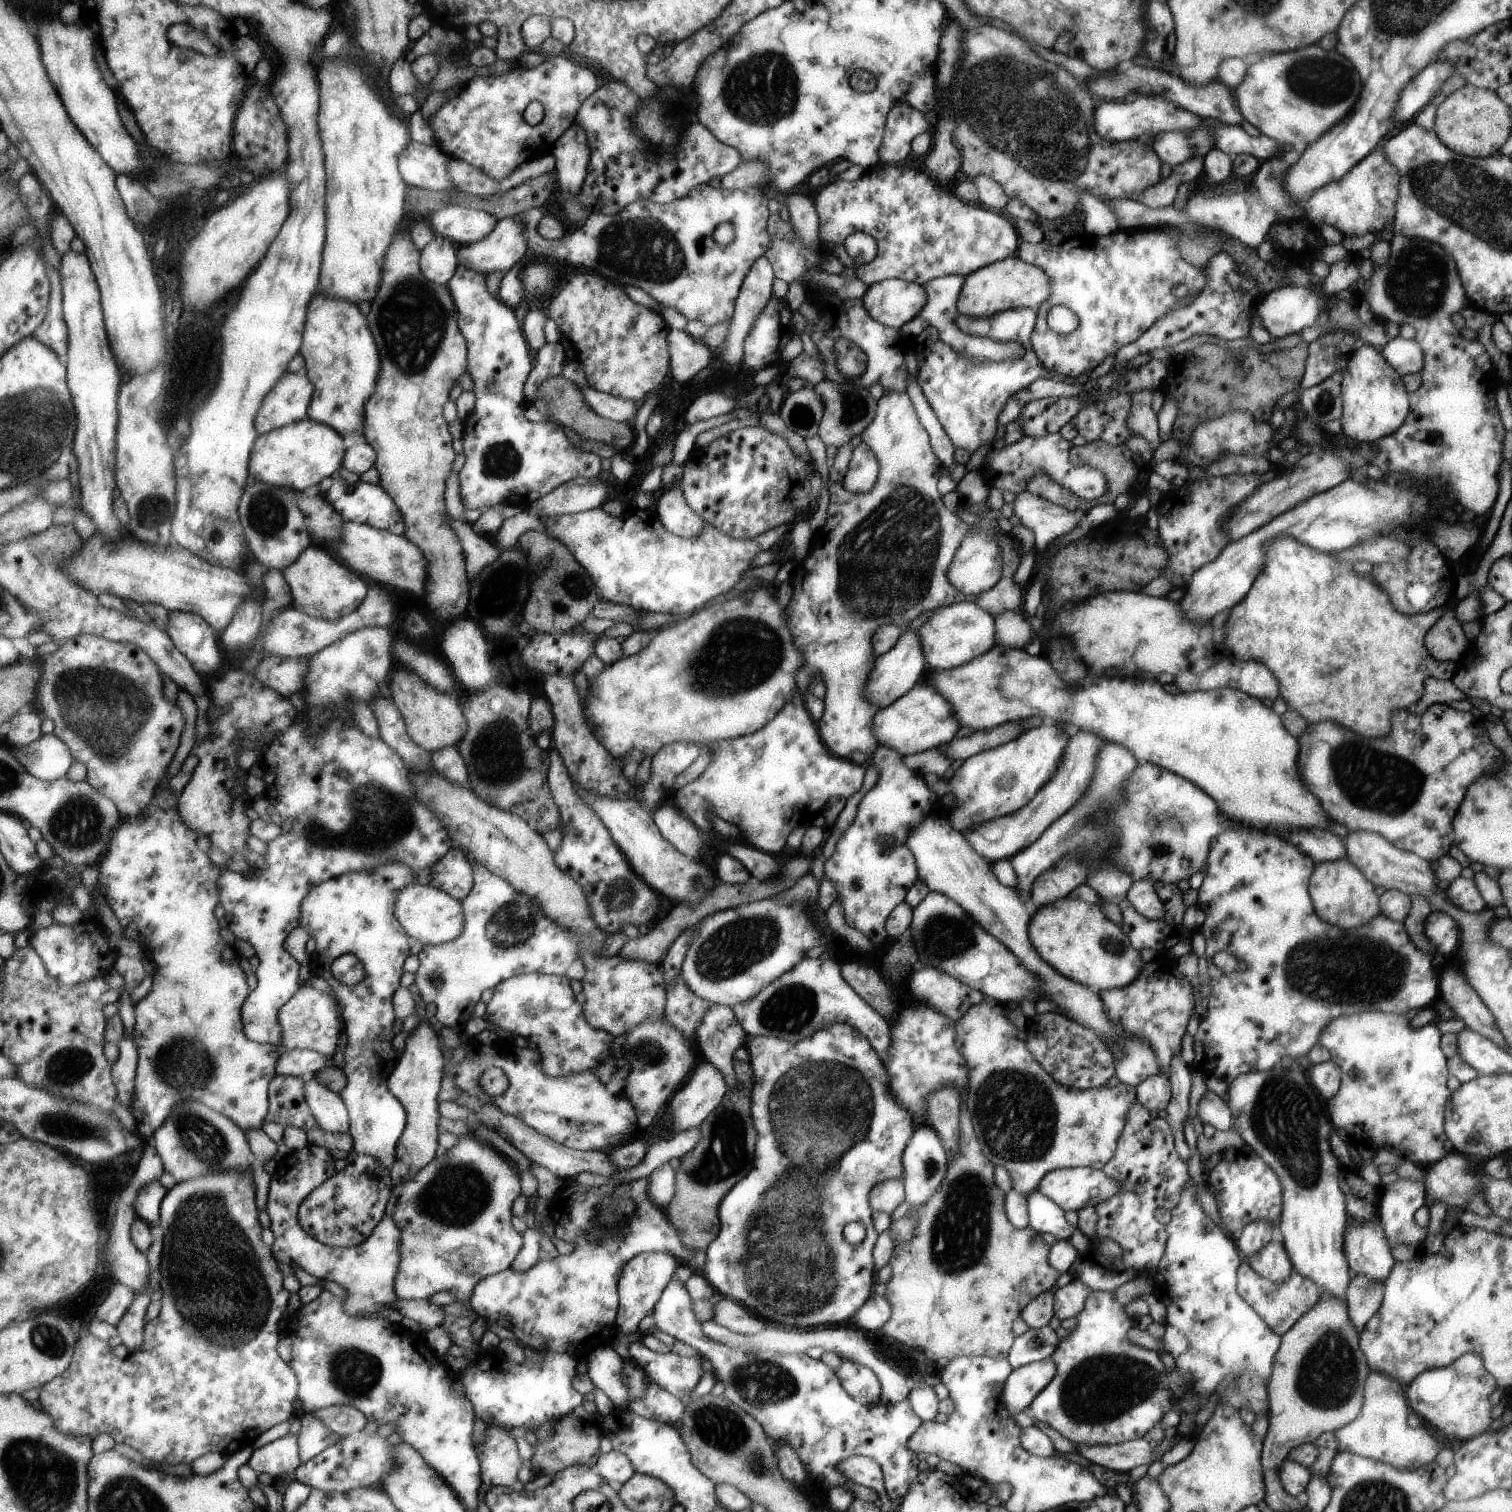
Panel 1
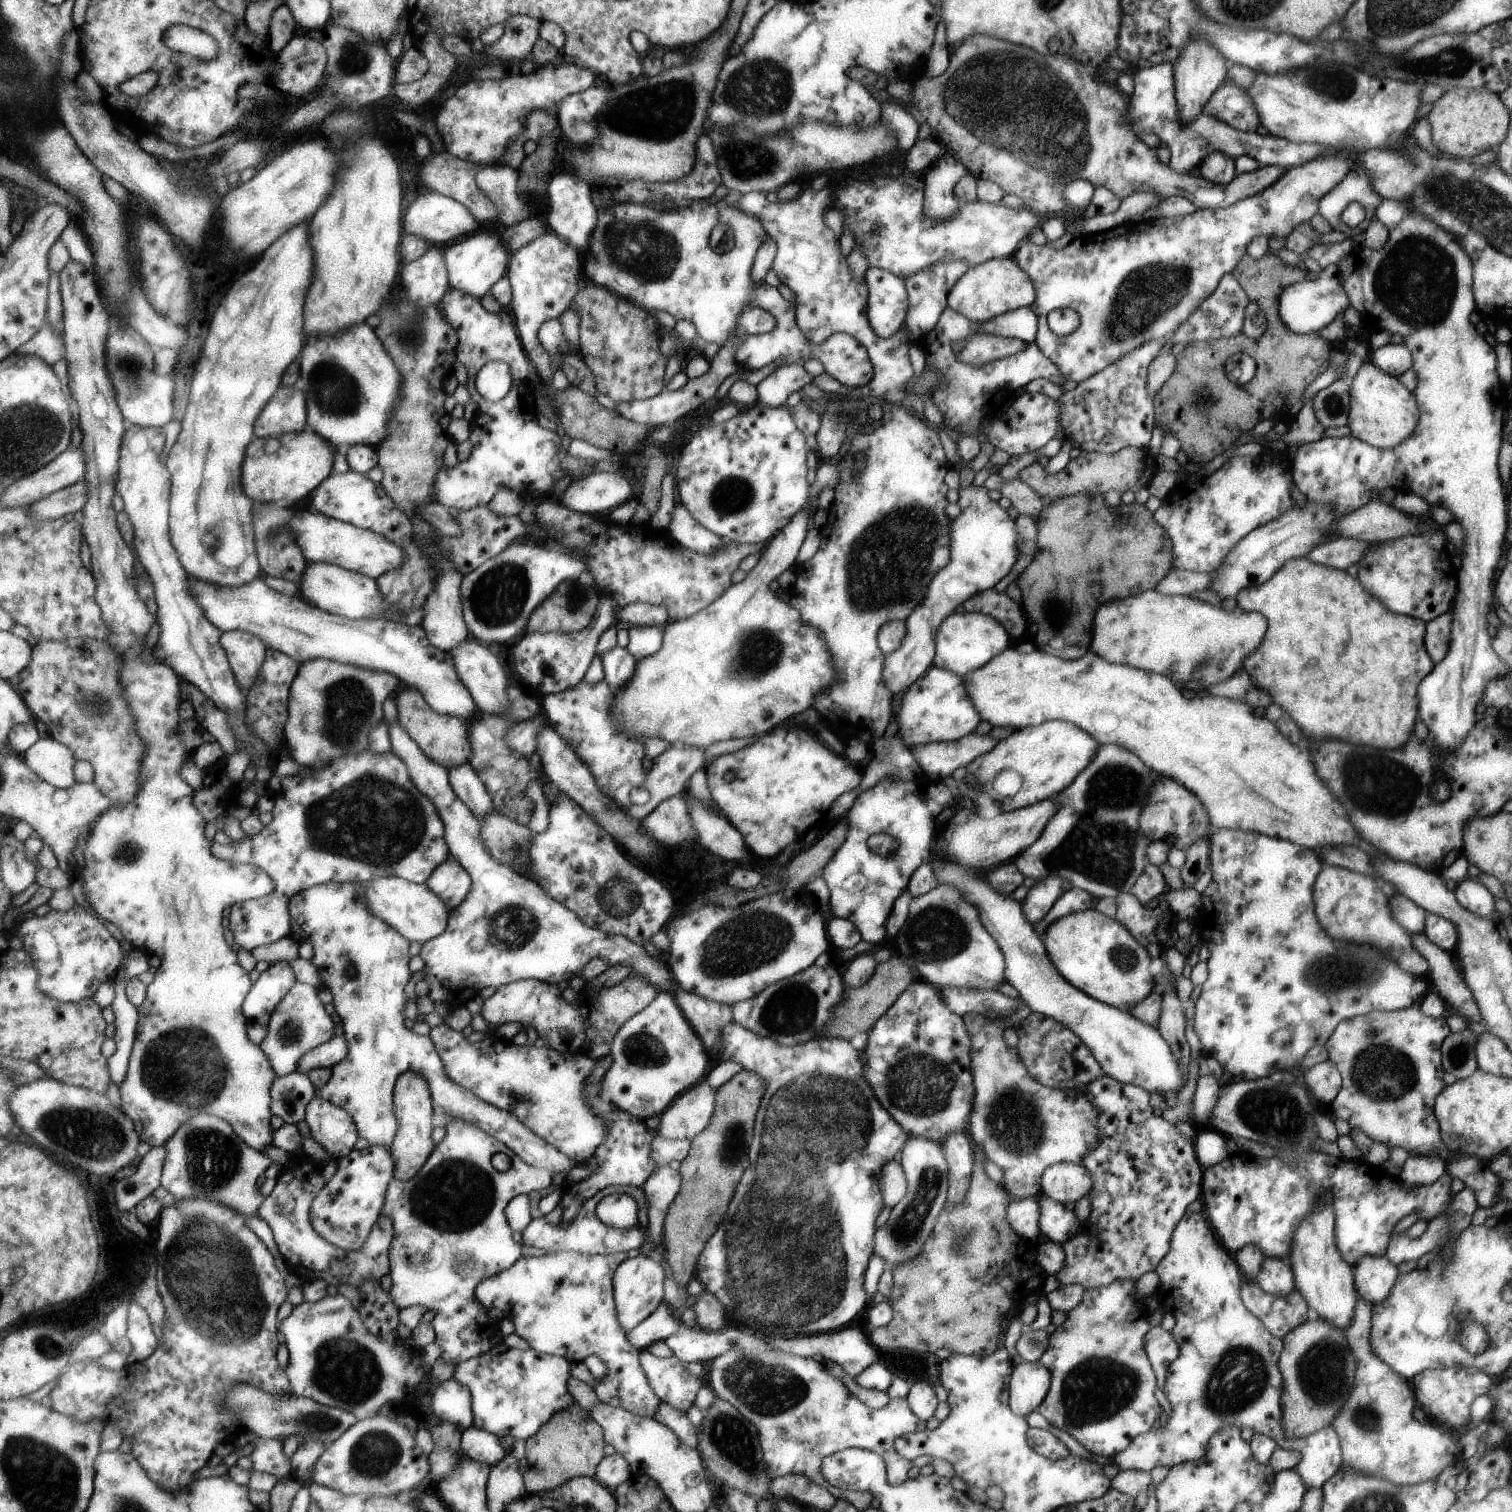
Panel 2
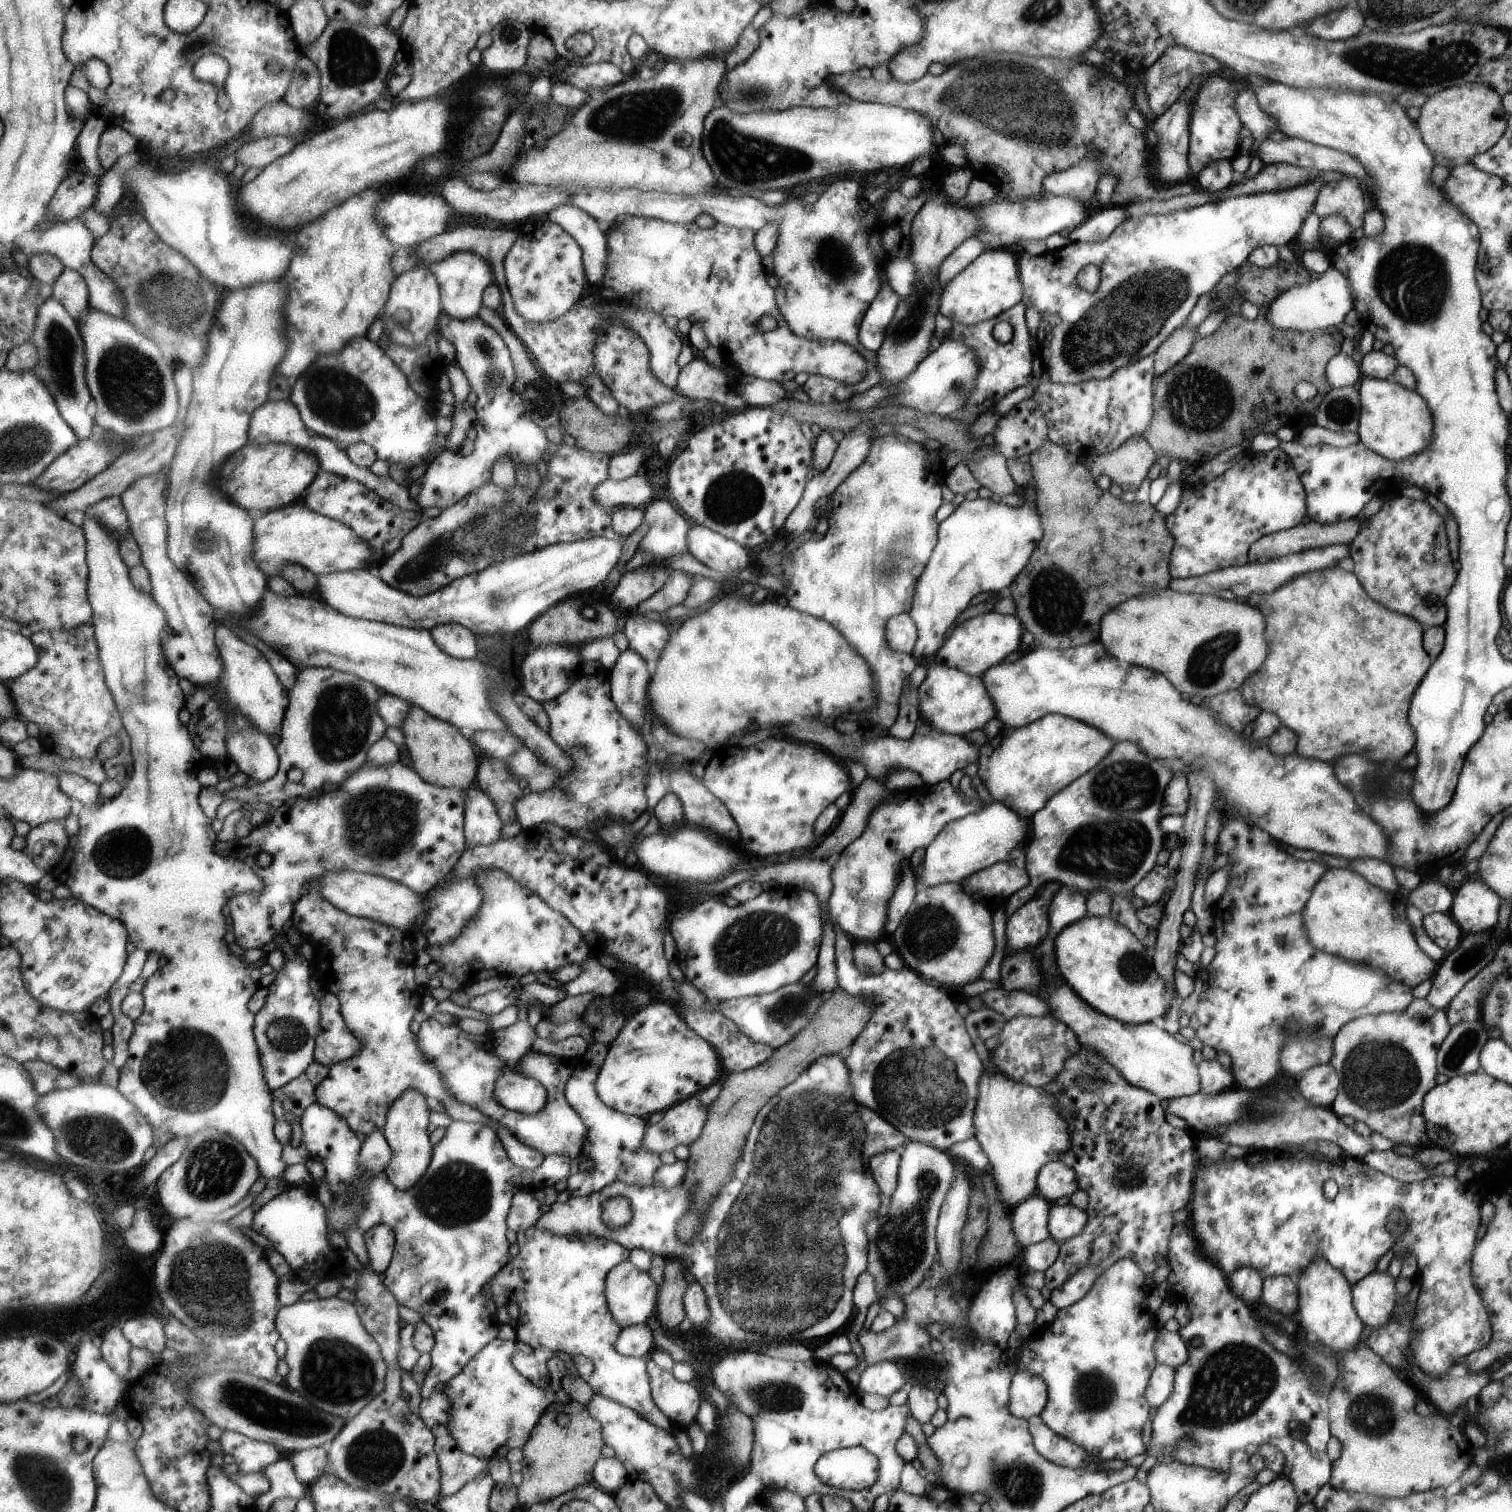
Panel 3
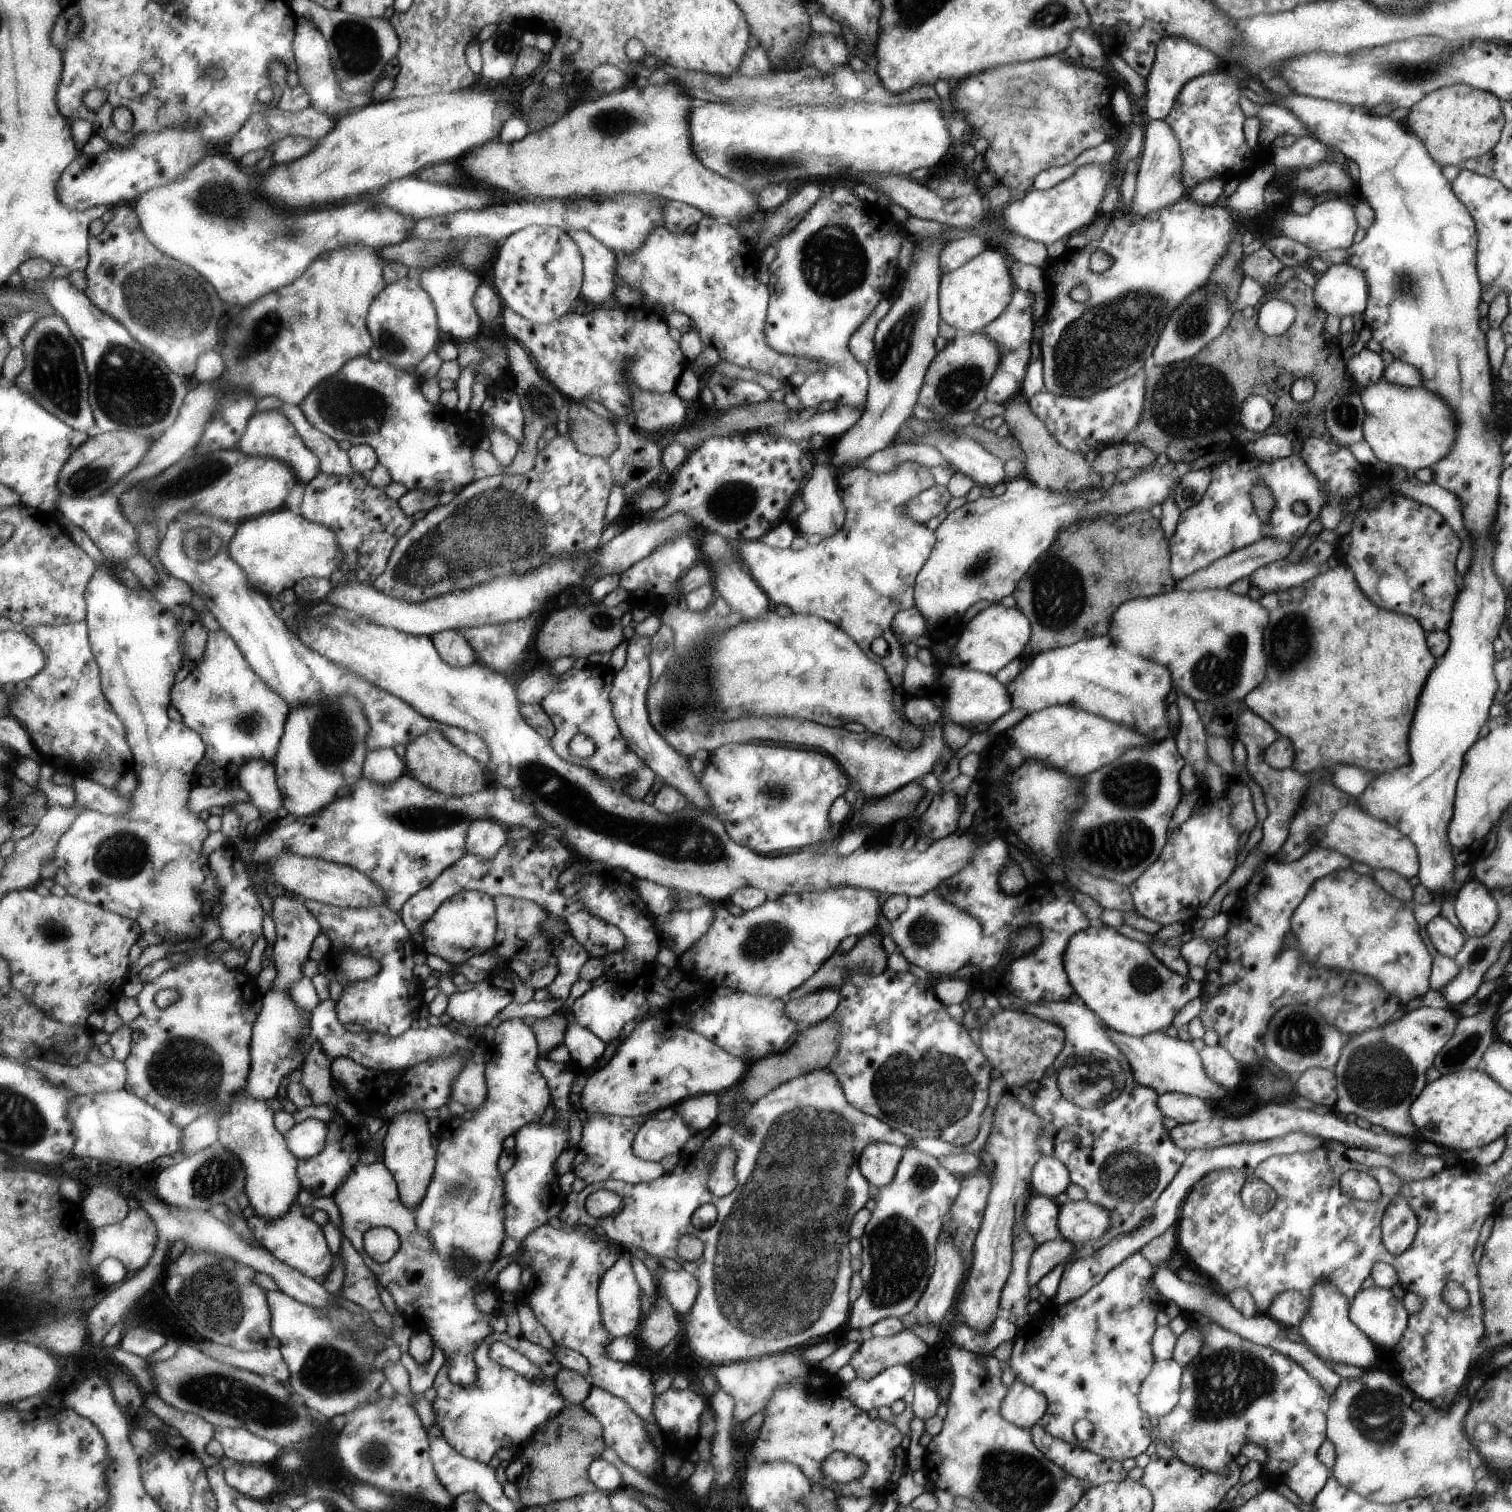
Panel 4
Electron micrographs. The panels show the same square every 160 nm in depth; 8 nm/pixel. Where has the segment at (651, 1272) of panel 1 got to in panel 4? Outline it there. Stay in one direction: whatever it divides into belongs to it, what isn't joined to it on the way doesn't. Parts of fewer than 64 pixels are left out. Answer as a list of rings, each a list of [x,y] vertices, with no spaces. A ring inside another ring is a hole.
[[[625,1250],[621,1258],[605,1273],[598,1290],[604,1325],[610,1332],[610,1337],[615,1340],[620,1336],[635,1333],[641,1328],[643,1322],[643,1297],[645,1295],[638,1275],[634,1271],[632,1255]]]

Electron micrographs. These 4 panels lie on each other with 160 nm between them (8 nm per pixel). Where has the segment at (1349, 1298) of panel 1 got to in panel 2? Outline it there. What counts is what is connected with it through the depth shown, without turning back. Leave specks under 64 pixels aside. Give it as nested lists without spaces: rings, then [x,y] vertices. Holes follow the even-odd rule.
[[[1358,1297],[1354,1314],[1346,1331],[1348,1346],[1355,1358],[1355,1382],[1348,1400],[1332,1421],[1332,1429],[1342,1442],[1343,1466],[1357,1469],[1364,1475],[1375,1475],[1396,1485],[1412,1485],[1427,1478],[1435,1478],[1446,1466],[1461,1462],[1461,1451],[1449,1430],[1439,1430],[1415,1422],[1411,1418],[1413,1393],[1408,1380],[1391,1370],[1387,1363],[1371,1350],[1369,1341],[1371,1306],[1365,1299]]]

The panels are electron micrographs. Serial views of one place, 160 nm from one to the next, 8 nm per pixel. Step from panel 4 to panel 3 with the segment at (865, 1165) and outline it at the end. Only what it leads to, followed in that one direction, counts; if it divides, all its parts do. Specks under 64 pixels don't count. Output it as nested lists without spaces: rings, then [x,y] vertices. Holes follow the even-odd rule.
[[[883,1151],[877,1153],[869,1160],[869,1169],[882,1190],[885,1198],[889,1198],[898,1184],[898,1164],[901,1160],[896,1151]]]

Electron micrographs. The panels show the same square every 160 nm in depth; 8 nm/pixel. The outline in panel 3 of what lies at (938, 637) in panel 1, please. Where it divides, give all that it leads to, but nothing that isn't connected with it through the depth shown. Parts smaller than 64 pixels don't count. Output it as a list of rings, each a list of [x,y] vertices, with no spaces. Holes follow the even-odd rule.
[[[993,610],[976,615],[954,628],[935,654],[934,662],[943,662],[972,677],[981,676],[983,671],[986,672],[991,665],[1003,661],[1009,653],[1021,650],[1023,632],[1022,623],[1014,615],[1002,615]]]

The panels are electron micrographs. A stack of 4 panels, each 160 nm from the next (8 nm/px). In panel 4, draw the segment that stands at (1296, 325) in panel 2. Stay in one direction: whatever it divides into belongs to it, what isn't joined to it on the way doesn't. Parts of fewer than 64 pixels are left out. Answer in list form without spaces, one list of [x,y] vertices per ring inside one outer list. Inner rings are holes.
[[[1347,263],[1329,265],[1314,285],[1314,301],[1337,318],[1362,313],[1369,287],[1362,271]],[[1271,299],[1257,311],[1258,327],[1264,335],[1282,335],[1294,321],[1295,309],[1285,300]]]

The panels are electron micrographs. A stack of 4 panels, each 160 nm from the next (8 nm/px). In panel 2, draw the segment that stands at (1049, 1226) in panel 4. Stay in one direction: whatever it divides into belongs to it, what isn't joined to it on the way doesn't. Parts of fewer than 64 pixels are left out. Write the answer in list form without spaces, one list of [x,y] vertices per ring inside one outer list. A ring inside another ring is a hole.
[[[1038,1195],[1016,1201],[1011,1200],[1009,1208],[1006,1209],[1006,1218],[1014,1233],[1019,1238],[1032,1243],[1036,1243],[1037,1236],[1040,1235],[1038,1200]]]

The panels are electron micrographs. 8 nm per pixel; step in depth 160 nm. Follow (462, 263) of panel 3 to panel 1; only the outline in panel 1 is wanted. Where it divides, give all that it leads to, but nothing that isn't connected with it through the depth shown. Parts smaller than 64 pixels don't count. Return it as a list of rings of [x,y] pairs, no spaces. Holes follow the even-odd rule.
[[[512,216],[501,219],[494,232],[482,241],[461,246],[458,257],[460,263],[487,276],[491,272],[509,272],[529,250],[524,218]]]

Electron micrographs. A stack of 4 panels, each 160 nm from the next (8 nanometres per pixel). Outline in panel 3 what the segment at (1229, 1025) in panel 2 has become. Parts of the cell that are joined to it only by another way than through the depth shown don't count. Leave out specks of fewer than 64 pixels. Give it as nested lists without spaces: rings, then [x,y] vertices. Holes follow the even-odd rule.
[[[1227,816],[1221,822],[1215,844],[1217,853],[1225,853],[1232,862],[1229,878],[1221,894],[1213,904],[1217,922],[1212,960],[1197,972],[1202,980],[1196,1008],[1197,1028],[1190,1034],[1213,1050],[1223,1050],[1230,1056],[1230,1070],[1235,1086],[1257,1088],[1271,1080],[1279,1069],[1280,1051],[1284,1046],[1284,1023],[1295,1014],[1297,1022],[1317,1037],[1331,1039],[1347,1021],[1361,1015],[1390,1013],[1403,1010],[1411,1001],[1411,987],[1395,982],[1381,969],[1369,968],[1365,963],[1329,956],[1309,946],[1301,912],[1309,898],[1312,886],[1327,868],[1319,861],[1302,861],[1277,848],[1265,831],[1245,820]]]

